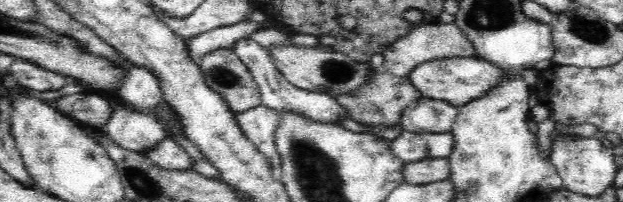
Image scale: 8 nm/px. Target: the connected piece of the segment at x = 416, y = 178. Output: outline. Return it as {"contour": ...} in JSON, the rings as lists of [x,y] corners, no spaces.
{"contour":[[[426,158],[403,166],[403,179],[410,184],[430,184],[446,180],[450,174],[447,158]]]}

